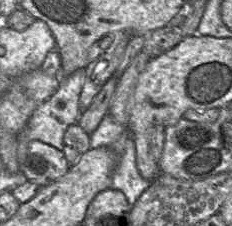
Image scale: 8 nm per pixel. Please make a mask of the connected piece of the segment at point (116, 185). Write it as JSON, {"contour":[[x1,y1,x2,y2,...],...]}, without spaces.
{"contour":[[108,113,89,137,90,148,107,147,115,154,117,163,110,188,123,192,128,203,133,206,151,182,138,171,136,146,131,132]]}

